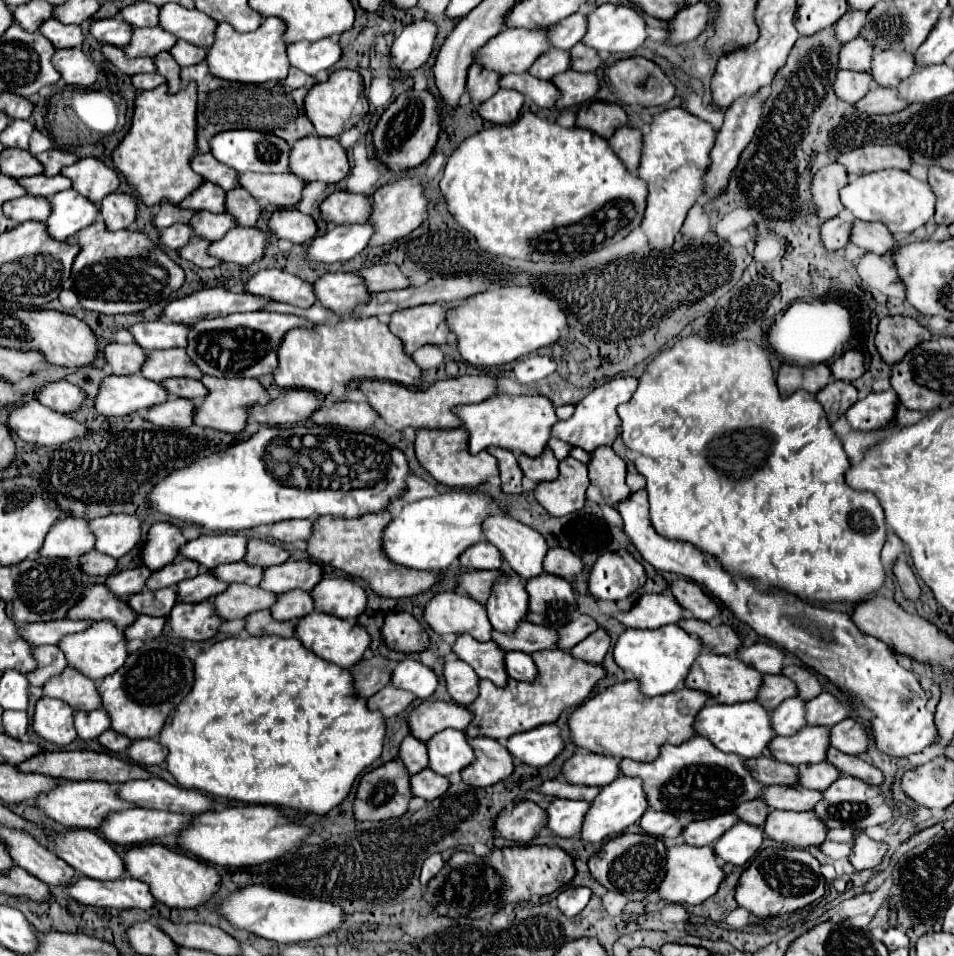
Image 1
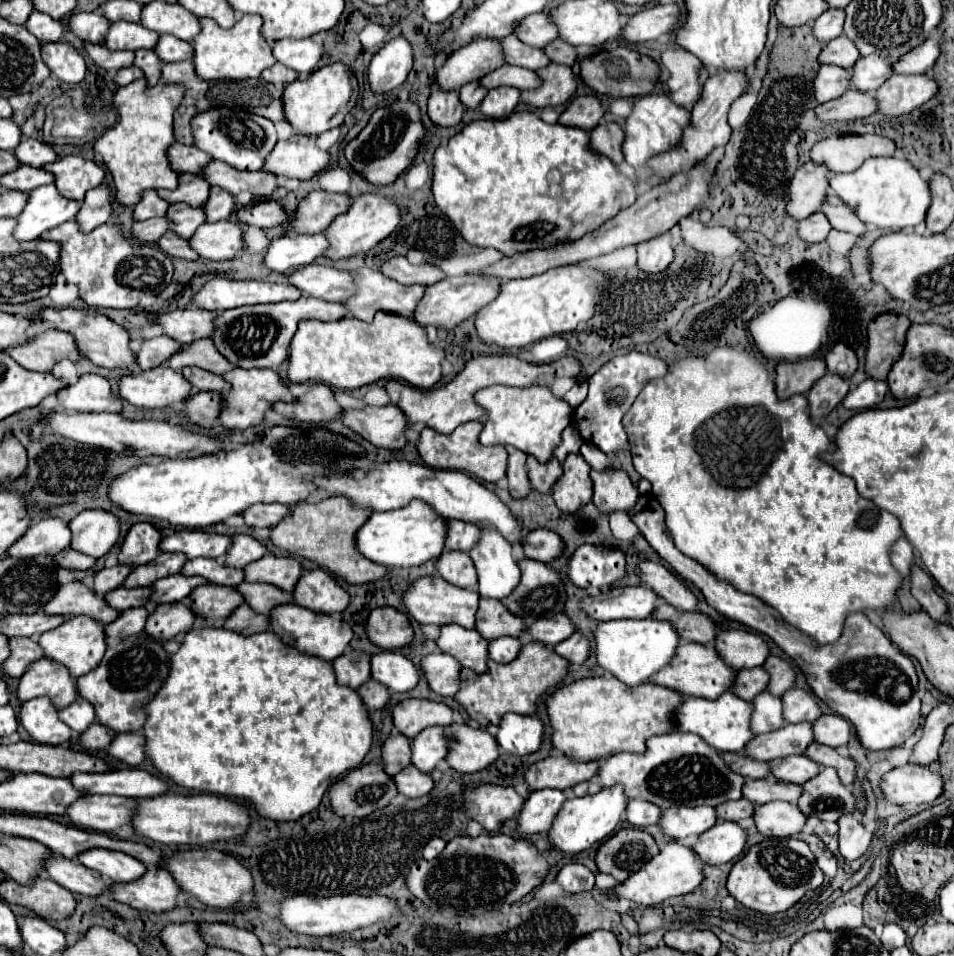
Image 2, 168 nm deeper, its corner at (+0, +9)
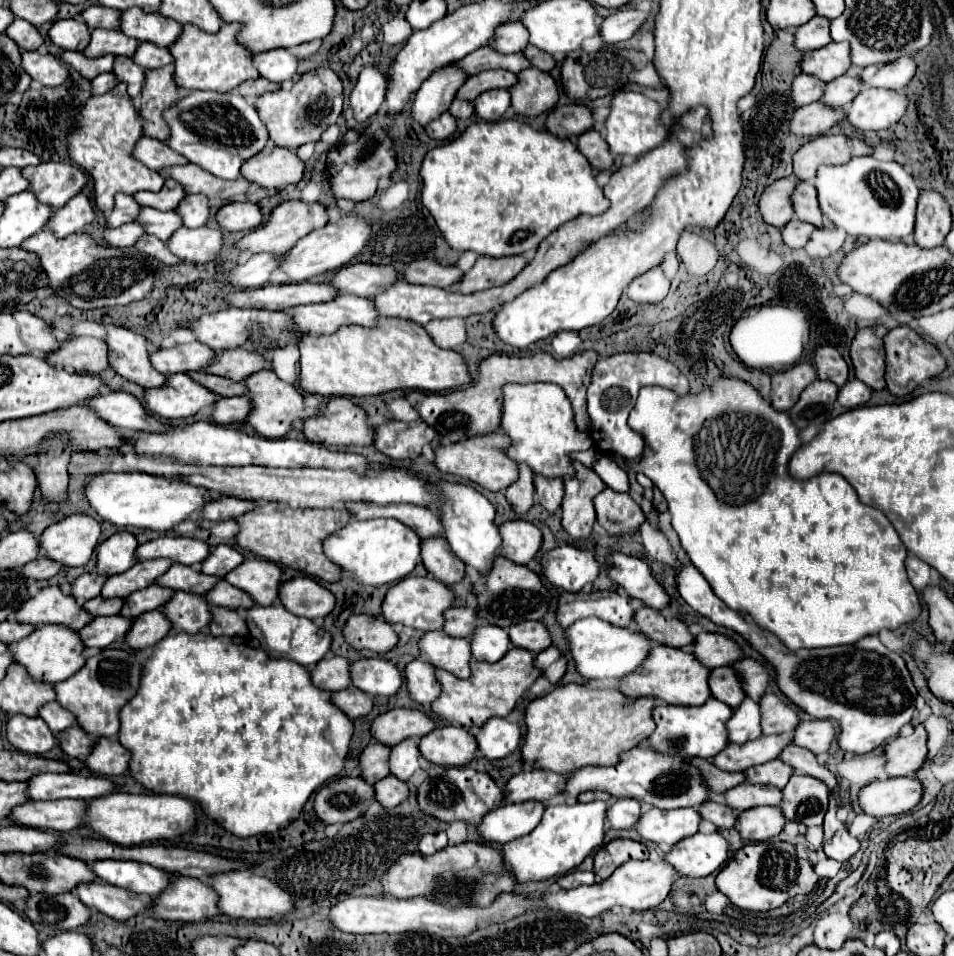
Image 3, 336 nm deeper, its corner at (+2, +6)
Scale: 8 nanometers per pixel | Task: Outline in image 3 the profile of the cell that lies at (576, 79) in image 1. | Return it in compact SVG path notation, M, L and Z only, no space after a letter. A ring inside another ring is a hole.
M526 68L516 74L518 82L510 88L512 108L520 116L534 118L554 108L558 102L558 88L556 82L542 70Z

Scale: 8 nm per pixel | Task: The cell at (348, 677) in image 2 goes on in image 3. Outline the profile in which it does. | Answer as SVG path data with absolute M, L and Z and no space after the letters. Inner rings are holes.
M328 656L322 658L312 670L310 678L316 688L336 692L336 690L346 690L350 684L350 674L348 674L350 662L340 656Z

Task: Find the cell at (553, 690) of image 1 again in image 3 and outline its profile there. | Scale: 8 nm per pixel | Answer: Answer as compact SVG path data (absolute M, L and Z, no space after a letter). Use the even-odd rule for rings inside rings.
M510 648L504 658L500 658L496 664L470 660L470 678L460 680L454 674L448 674L444 670L436 670L436 680L442 686L442 694L432 702L432 712L450 724L458 724L464 728L480 728L488 718L498 716L506 718L520 696L530 688L530 684L540 676L540 670L534 666L534 656L528 654L528 650Z

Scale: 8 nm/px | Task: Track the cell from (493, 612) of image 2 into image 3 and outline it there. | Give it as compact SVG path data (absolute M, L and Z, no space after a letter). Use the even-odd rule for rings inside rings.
M448 608L444 612L444 634L448 636L470 636L470 632L478 626L474 608Z

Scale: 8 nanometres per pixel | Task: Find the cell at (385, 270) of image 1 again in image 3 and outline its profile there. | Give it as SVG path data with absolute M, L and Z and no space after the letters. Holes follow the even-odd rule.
M420 258L410 262L406 270L402 270L402 276L410 284L432 284L438 288L452 288L462 280L464 272L456 266L442 266L432 258Z

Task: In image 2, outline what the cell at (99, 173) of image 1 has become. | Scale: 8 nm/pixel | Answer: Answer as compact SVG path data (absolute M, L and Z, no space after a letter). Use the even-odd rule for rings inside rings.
M68 155L56 163L48 163L46 171L56 175L56 187L62 195L82 201L88 189L102 185L104 169L80 155Z

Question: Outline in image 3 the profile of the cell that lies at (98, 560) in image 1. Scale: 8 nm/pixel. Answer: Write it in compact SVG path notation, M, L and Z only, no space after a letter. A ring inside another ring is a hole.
M38 556L36 560L28 562L28 566L24 566L24 568L20 570L20 574L22 574L24 578L48 580L48 578L52 578L60 568L62 568L62 566L56 564L56 562L52 562L50 558L42 558L42 556Z

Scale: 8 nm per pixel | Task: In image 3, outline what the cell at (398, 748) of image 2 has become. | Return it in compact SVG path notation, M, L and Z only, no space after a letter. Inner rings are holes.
M380 742L368 744L360 754L360 776L368 784L376 784L380 778L388 776L388 754L390 748L386 748Z

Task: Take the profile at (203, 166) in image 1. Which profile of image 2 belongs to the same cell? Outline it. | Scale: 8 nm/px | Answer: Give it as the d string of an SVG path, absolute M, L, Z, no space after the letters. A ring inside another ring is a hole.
M174 143L168 151L168 159L170 159L170 165L176 167L176 171L180 173L196 173L196 175L202 175L204 173L204 167L212 161L212 157L204 151L200 151L198 147L188 147L188 145L182 145L182 143Z

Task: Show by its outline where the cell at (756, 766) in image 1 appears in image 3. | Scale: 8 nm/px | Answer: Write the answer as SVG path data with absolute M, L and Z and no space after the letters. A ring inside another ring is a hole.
M694 758L692 764L696 764L700 768L700 774L704 778L704 784L706 788L712 792L712 794L724 794L726 790L738 786L744 782L744 774L742 772L736 772L736 774L730 774L730 772L724 772L720 768L716 768L712 764L712 760L704 760L704 758Z

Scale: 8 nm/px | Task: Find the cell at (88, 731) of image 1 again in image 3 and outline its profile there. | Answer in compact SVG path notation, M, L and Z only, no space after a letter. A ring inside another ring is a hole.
M48 702L48 704L40 706L38 716L48 724L48 728L54 734L58 734L60 730L66 730L68 726L72 726L76 722L74 716L68 710L64 710L58 702Z

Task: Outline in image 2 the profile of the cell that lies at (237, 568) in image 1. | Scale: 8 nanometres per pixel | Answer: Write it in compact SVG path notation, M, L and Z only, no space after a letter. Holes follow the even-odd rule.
M190 559L182 569L186 575L202 575L206 581L216 585L240 585L244 581L244 569L234 569L218 559Z

